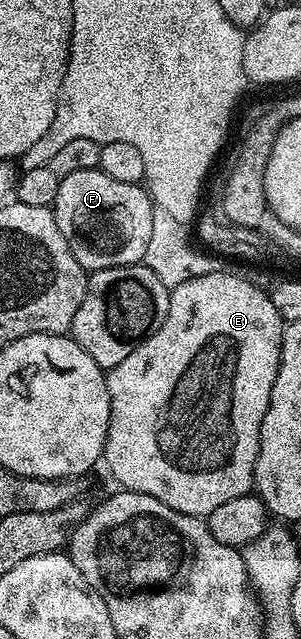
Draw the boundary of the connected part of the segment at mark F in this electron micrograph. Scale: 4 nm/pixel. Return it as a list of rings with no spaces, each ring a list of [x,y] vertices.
[[[96,167],[91,170],[75,170],[75,174],[67,174],[67,178],[63,178],[63,186],[59,186],[59,194],[53,200],[51,211],[63,238],[67,238],[67,246],[79,262],[79,266],[94,273],[104,268],[142,263],[147,242],[151,237],[154,207],[148,191],[141,184],[115,182],[115,178],[103,174],[100,168]]]

